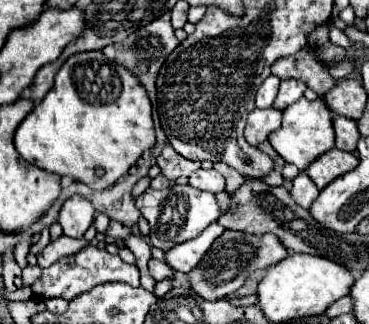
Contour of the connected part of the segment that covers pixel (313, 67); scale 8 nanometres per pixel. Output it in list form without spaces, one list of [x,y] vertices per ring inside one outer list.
[[[309,46],[299,50],[299,54],[295,56],[281,58],[279,68],[273,68],[273,74],[277,78],[299,78],[319,96],[323,96],[335,86],[335,80],[329,76],[327,66],[317,60],[315,48]]]

